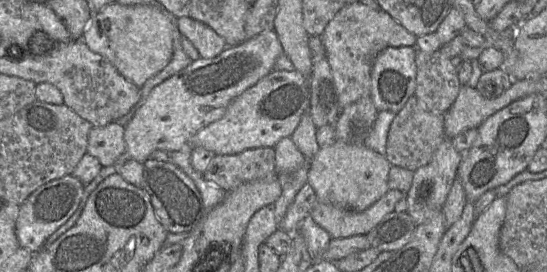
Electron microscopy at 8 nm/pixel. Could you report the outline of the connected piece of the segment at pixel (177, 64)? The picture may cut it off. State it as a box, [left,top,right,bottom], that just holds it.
[135,16,193,108]

